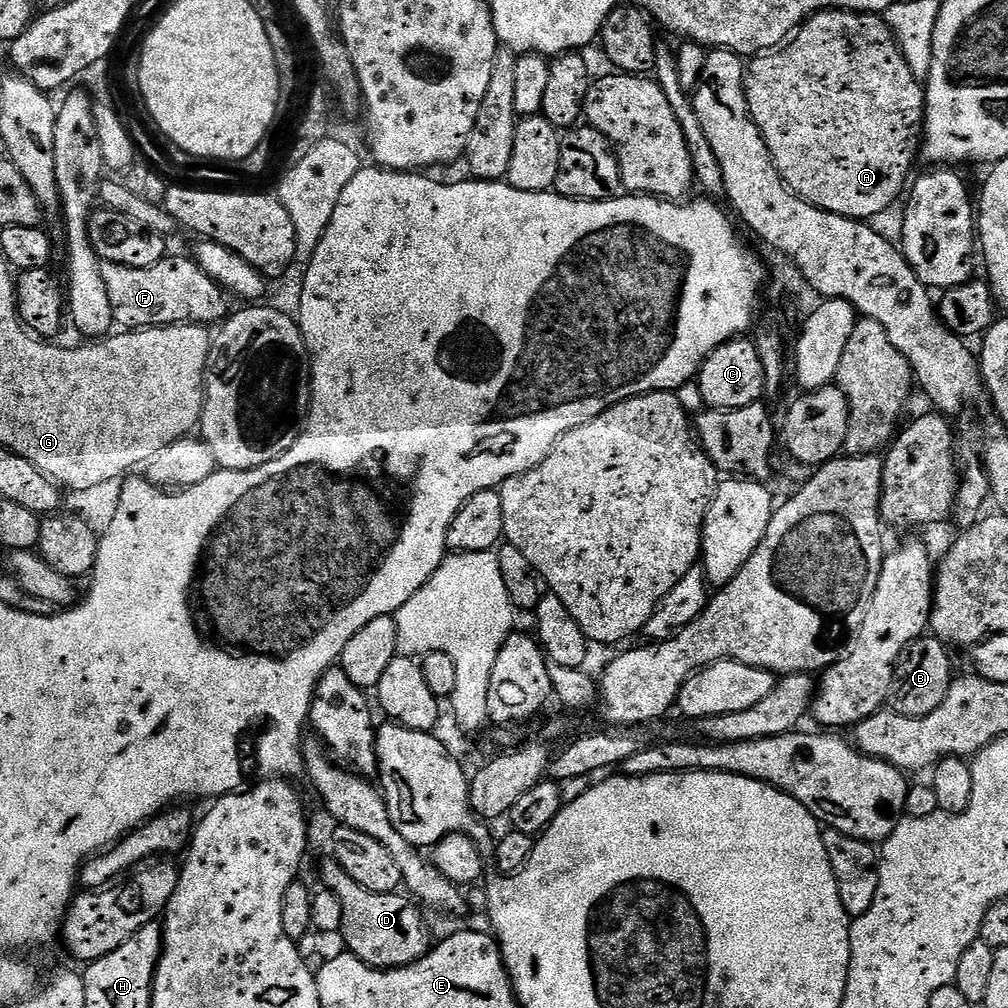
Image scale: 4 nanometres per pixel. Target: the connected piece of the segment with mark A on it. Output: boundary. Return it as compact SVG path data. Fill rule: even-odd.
M829 10L808 17L783 47L779 50L769 51L767 54L757 55L747 65L744 93L746 94L746 102L750 106L750 114L762 134L762 138L766 138L770 158L774 158L774 166L778 166L778 174L782 174L782 178L792 187L793 192L797 192L806 202L851 220L868 222L873 219L871 216L882 215L899 198L900 191L902 191L902 196L910 177L913 175L912 163L915 162L916 156L918 160L918 153L922 148L924 84L916 77L914 70L910 70L890 26L886 26L883 15L870 12Z

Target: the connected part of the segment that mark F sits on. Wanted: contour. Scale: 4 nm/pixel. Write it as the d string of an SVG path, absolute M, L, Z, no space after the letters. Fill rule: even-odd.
M165 255L154 266L145 268L101 263L102 279L106 282L114 321L121 329L139 330L165 324L212 326L229 315L224 289L197 266L195 259L172 255Z

